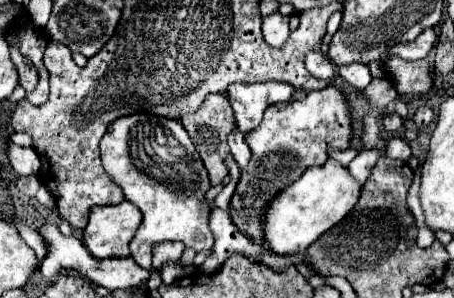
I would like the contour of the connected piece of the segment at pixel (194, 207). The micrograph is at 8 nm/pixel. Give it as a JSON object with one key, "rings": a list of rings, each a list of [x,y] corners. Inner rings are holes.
{"rings":[[[146,113],[120,117],[110,123],[102,137],[100,153],[108,175],[122,187],[124,197],[144,215],[142,225],[130,243],[132,259],[140,267],[150,269],[152,247],[156,243],[180,241],[196,253],[212,249],[214,235],[208,227],[208,219],[210,207],[214,205],[206,201],[206,193],[212,185],[204,163],[180,121]]]}

